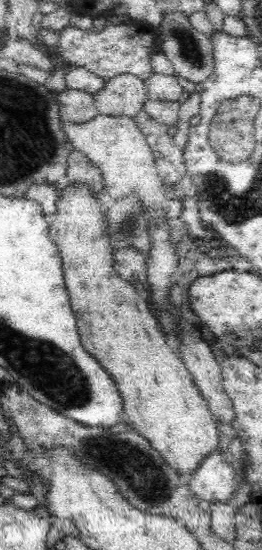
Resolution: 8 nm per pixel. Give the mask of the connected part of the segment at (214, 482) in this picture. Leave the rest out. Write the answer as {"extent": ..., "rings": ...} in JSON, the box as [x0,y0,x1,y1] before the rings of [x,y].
{"extent":[187,451,236,504],"rings":[[[212,451],[196,468],[187,480],[196,501],[206,500],[210,504],[227,501],[232,498],[236,488],[235,470],[231,462],[226,461],[222,453]]]}

